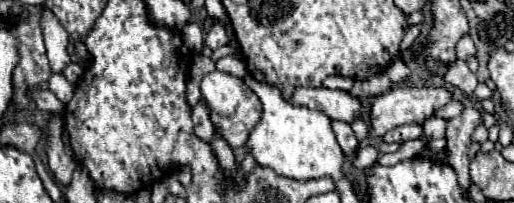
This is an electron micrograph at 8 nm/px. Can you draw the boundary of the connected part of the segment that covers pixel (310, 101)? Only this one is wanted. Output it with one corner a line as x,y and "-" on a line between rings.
297,87
289,103
307,107
307,109
317,109
321,113
327,113
329,119
341,119
347,123
351,123
353,117
363,111
363,103
351,97
347,91
325,89
325,87
319,87
319,89

